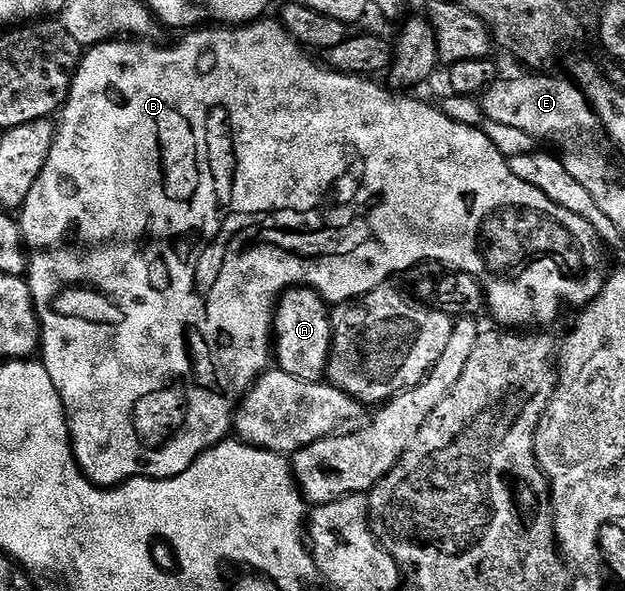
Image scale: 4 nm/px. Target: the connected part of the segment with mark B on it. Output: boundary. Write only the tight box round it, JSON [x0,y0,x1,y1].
[19,18,607,487]

